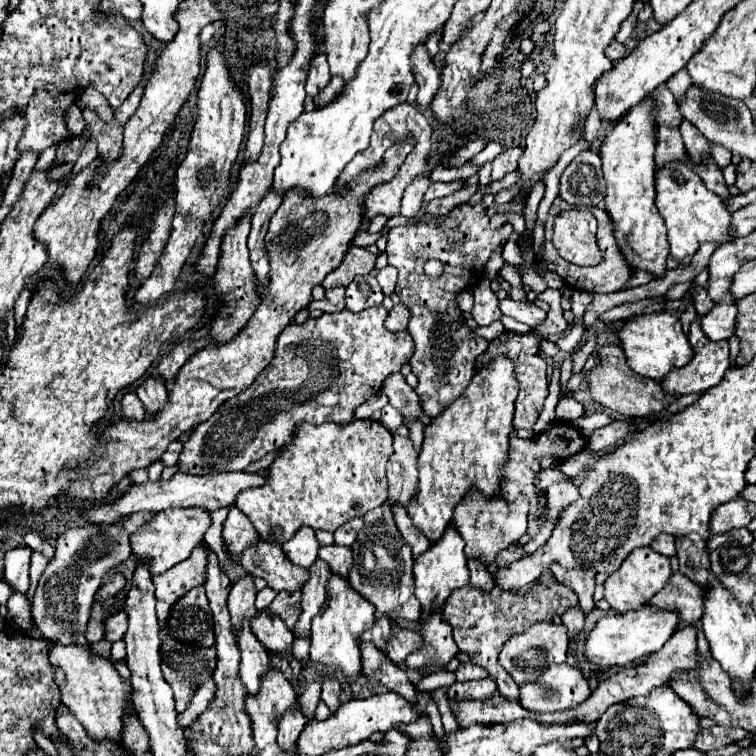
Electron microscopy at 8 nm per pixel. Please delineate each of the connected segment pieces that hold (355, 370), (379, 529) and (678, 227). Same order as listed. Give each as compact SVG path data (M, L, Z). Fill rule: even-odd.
M379 305L365 309L361 313L351 313L343 309L339 313L323 313L317 321L307 319L303 325L289 323L277 339L275 357L269 367L265 367L257 379L237 397L225 401L217 413L197 425L191 431L189 441L183 445L179 455L179 471L189 473L223 473L223 471L245 471L251 463L263 459L267 453L281 449L295 439L295 429L303 421L323 425L335 421L337 425L347 425L353 421L353 411L363 405L371 395L379 393L383 381L399 373L413 355L413 339L407 331L391 333L385 329L385 319L389 311Z
M377 507L365 513L365 527L359 531L359 537L353 545L353 567L349 571L349 585L365 597L369 603L375 605L375 619L389 615L393 623L397 619L417 621L421 615L421 603L413 595L415 581L413 581L413 557L411 549L401 539L393 513L385 507Z
M669 163L661 171L657 171L657 209L665 219L667 239L671 247L671 257L677 261L685 261L693 257L701 243L727 243L735 239L733 231L733 215L727 205L701 183L701 177L687 163Z

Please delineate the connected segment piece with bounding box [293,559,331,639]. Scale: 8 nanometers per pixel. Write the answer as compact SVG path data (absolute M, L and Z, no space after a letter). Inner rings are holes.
M317 559L317 563L309 569L309 573L311 573L309 583L305 583L305 587L301 589L303 611L301 611L301 617L295 625L295 629L293 629L293 633L297 637L305 637L305 639L309 639L313 617L323 609L323 605L327 601L327 583L329 583L329 577L331 577L329 565L321 559Z

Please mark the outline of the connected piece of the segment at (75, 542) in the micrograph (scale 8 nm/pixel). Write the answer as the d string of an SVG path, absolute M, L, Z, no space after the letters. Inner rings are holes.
M93 525L93 527L67 529L59 537L55 545L55 557L43 571L37 591L33 595L31 611L35 625L39 627L43 637L65 645L69 643L89 645L89 641L85 639L85 631L95 593L101 587L101 579L129 555L131 555L129 535L121 531L121 527Z

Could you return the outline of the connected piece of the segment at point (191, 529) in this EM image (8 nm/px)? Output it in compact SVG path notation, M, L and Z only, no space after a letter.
M175 507L173 511L161 511L151 519L147 525L143 525L133 537L131 537L131 547L133 553L137 555L139 561L149 561L151 573L163 573L171 569L173 565L185 561L193 547L203 541L205 531L211 527L211 515L203 507L189 507L189 509L179 509Z

